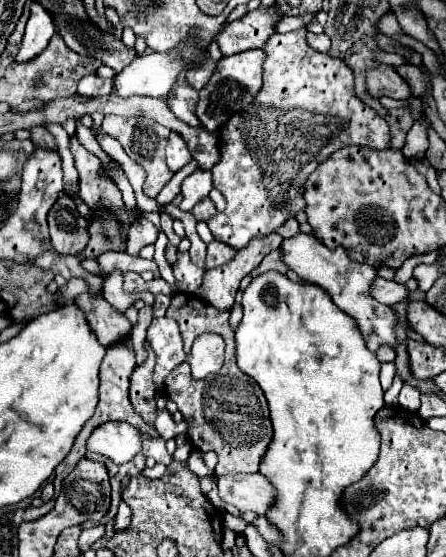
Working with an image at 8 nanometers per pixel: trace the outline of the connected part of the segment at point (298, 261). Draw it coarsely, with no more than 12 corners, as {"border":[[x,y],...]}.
{"border":[[311,234],[279,246],[283,262],[325,288],[375,352],[395,348],[397,316],[373,302],[377,270]]}

